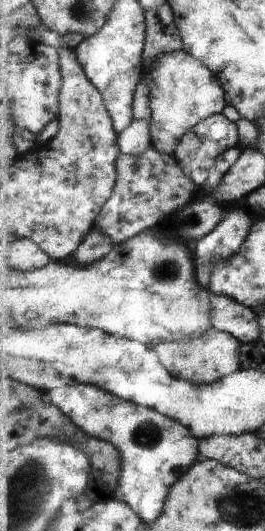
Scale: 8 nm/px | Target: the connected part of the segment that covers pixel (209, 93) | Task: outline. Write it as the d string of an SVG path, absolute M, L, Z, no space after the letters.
M188 51L170 52L158 58L153 67L147 68L148 82L152 88L152 140L160 152L176 154L184 136L204 120L222 114L228 108L227 92L220 78Z

